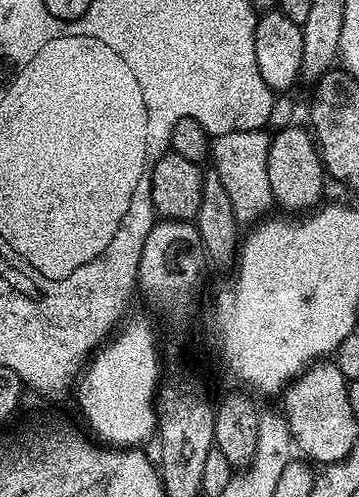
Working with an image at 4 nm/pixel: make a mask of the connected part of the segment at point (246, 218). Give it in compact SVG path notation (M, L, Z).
M252 130L251 132L227 132L221 135L218 135L211 144L211 160L213 163L213 168L219 172L220 179L223 182L223 188L227 191L227 196L231 199L231 206L235 211L235 216L238 220L238 223L248 224L256 223L267 211L265 211L269 206L272 207L272 194L270 192L270 180L267 175L267 152L270 148L270 135L265 130Z

